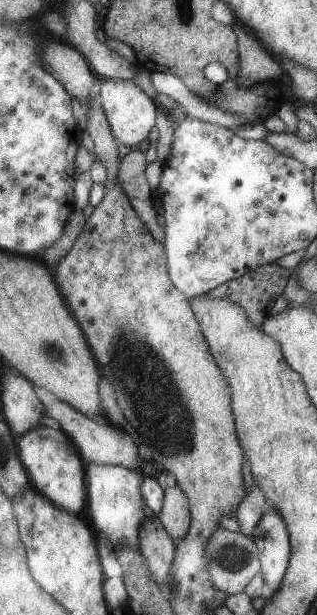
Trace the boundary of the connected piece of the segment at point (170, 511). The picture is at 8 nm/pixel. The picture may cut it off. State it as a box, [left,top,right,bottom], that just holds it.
[157,484,191,543]

